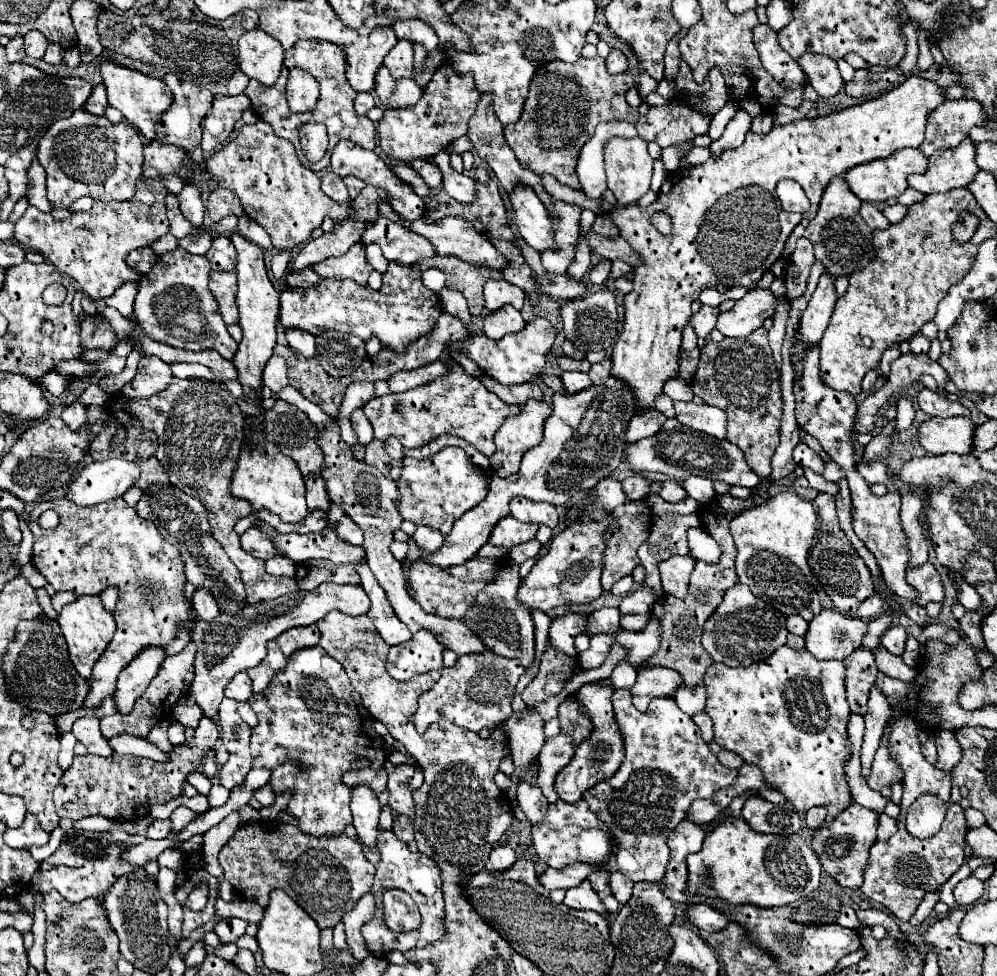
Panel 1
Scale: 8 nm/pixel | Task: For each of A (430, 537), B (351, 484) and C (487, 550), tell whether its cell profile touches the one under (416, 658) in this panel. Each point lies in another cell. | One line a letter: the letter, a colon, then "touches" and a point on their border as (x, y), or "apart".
A: apart
B: touches (433, 633)
C: apart

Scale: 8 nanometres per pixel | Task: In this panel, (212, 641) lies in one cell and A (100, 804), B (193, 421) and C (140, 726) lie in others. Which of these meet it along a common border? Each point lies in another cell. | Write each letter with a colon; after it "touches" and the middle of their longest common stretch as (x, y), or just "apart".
A: touches (210, 718)
B: touches (272, 598)
C: touches (193, 662)

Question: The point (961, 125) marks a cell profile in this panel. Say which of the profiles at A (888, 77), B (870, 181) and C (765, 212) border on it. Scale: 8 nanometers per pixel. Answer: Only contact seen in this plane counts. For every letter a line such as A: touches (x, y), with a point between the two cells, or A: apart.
A: apart
B: touches (923, 152)
C: touches (926, 122)

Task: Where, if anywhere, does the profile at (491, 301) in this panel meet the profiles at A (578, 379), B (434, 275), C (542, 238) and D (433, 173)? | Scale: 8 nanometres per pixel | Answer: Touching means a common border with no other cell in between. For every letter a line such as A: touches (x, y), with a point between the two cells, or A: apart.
A: apart
B: apart
C: apart
D: apart

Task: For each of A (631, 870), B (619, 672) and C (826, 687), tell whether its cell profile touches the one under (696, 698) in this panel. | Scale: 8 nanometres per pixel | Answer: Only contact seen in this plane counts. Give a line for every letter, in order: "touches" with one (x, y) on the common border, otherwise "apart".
A: touches (680, 708)
B: apart
C: touches (705, 696)

